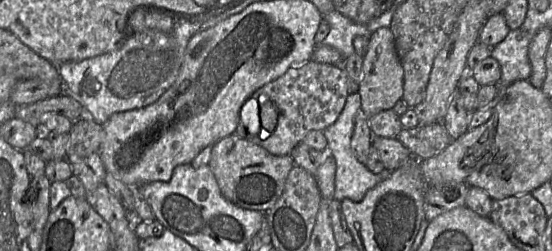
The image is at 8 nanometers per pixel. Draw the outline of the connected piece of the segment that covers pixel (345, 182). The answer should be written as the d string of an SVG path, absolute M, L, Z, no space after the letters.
M352 92L348 95L343 111L334 124L323 132L328 141L330 154L336 160L336 182L334 198L341 201L348 198L354 202L360 202L366 193L374 188L384 175L375 175L362 164L351 149L351 138L354 131L355 117L361 111L361 98L359 93Z

